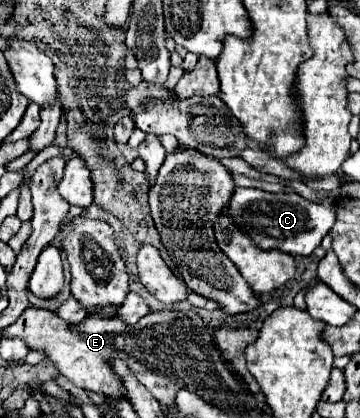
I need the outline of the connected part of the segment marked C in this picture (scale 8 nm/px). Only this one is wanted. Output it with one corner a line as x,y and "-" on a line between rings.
237,187
225,209
225,215
233,219
233,223
261,249
279,249
291,255
311,255
335,223
335,205
331,201
311,203
293,189
273,195
261,189

